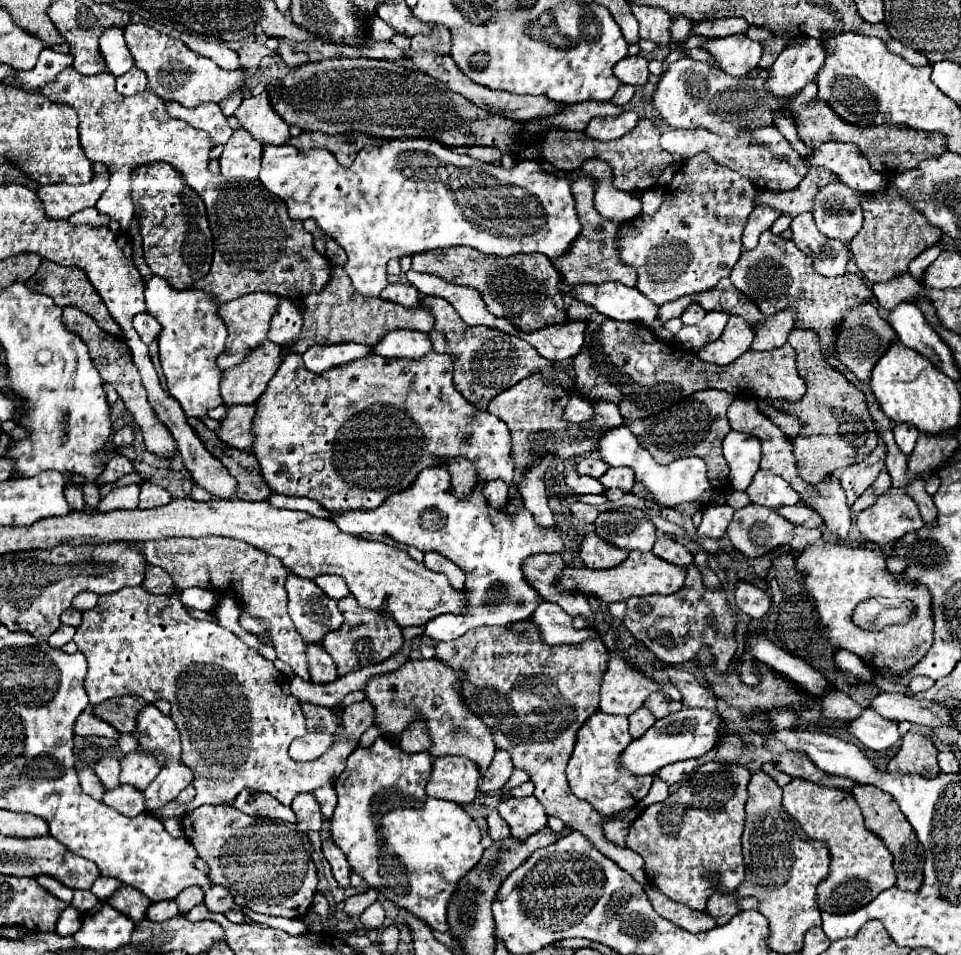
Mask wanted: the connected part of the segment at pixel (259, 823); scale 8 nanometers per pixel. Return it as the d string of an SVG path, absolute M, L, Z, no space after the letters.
M201 805L183 817L183 831L185 837L197 845L201 859L211 867L211 883L225 885L225 889L229 889L241 907L247 907L255 913L291 919L301 919L307 915L317 891L317 871L311 859L311 841L307 833L301 831L295 823L273 821L267 817L249 817L231 805Z

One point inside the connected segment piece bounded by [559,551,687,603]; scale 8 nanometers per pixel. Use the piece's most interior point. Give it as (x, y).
(641, 574)

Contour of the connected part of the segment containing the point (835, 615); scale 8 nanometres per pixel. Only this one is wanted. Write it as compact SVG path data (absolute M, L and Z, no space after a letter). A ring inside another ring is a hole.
M817 541L801 551L797 567L805 573L807 591L815 599L821 623L827 627L827 639L837 649L847 649L859 655L869 667L891 667L895 671L915 665L931 647L933 621L929 617L929 593L917 585L905 585L897 577L885 573L885 557L873 553L869 547L849 547L835 541ZM871 597L907 597L915 609L909 619L899 625L885 625L883 629L861 629L853 623L853 609Z

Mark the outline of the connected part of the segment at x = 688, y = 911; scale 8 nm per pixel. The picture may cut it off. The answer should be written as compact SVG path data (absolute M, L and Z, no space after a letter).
M647 885L645 891L649 895L649 901L651 901L653 909L661 917L673 921L675 925L679 925L679 927L683 927L683 929L687 929L691 933L701 933L705 929L715 927L715 919L711 919L709 913L699 913L699 911L693 911L691 907L675 903L669 897L661 895L661 891L657 891L657 887L653 887L653 885Z

